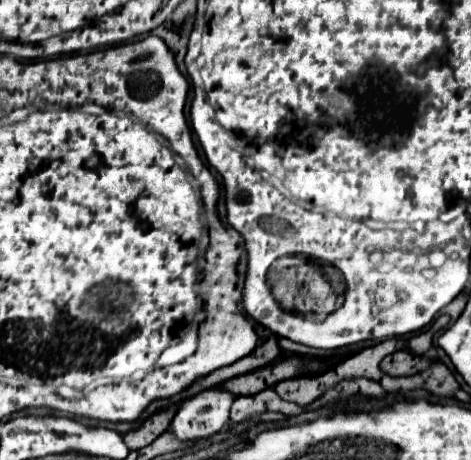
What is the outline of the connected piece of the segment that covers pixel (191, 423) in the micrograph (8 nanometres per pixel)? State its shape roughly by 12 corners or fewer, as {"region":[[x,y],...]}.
{"region":[[204,389],[181,402],[170,429],[181,441],[228,423],[234,393]]}

